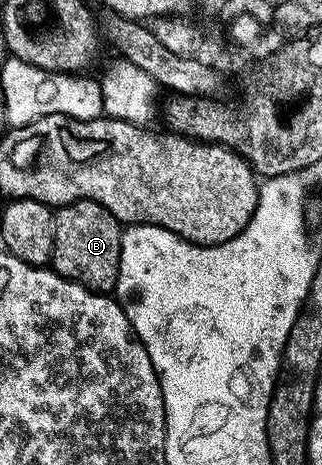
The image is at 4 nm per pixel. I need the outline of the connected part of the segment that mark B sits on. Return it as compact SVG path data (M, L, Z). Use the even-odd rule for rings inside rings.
M71 203L55 211L55 248L50 266L55 274L97 295L110 296L119 286L124 224L96 203Z

